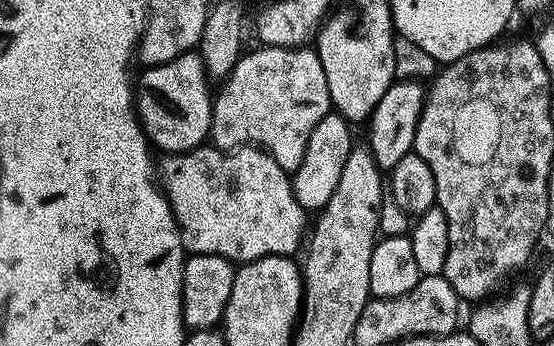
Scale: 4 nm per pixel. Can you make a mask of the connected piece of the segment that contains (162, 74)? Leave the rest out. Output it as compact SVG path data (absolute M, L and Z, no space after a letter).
M194 50L182 53L162 65L147 67L142 73L134 89L134 111L151 145L163 148L161 151L166 154L203 147L210 136L214 101L201 55Z

